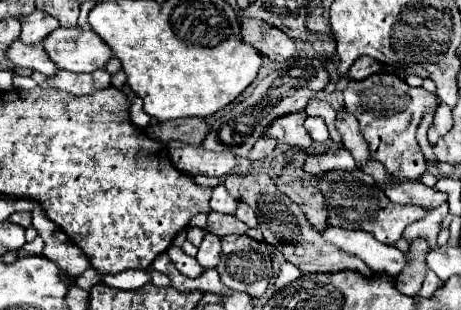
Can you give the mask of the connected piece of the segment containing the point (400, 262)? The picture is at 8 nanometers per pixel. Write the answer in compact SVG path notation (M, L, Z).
M329 226L323 232L323 238L331 240L335 246L343 248L345 252L351 252L353 256L361 258L377 274L395 278L407 266L407 258L403 256L403 252L399 252L395 246L379 244L369 232L351 232Z

